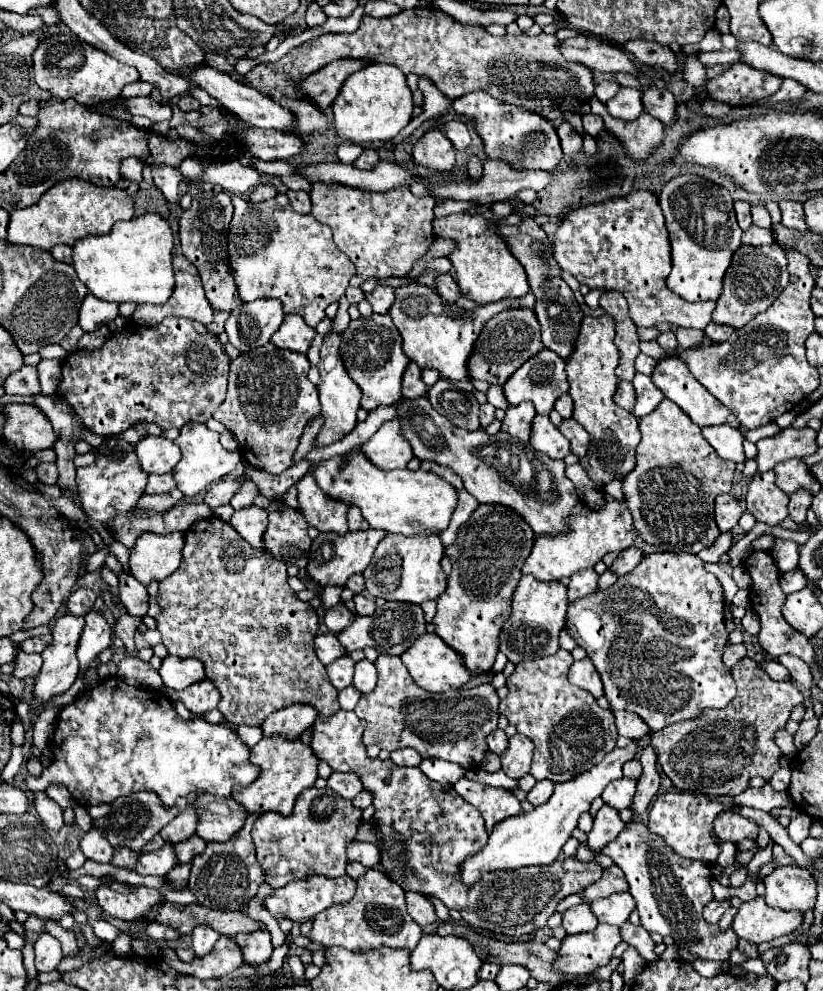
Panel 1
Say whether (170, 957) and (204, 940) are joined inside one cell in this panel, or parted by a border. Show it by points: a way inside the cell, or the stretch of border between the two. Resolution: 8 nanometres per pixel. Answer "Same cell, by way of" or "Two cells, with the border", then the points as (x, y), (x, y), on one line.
Two cells, with the border (195, 956), (203, 957), (210, 953), (221, 936)

